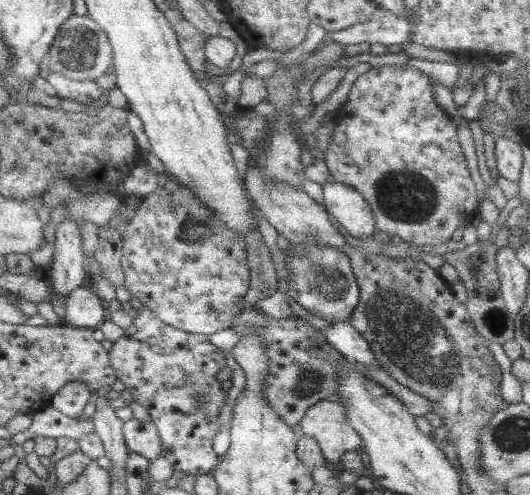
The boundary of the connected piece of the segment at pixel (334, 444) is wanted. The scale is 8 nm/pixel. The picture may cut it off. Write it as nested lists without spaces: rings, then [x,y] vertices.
[[[319,401],[307,411],[300,426],[303,434],[315,438],[333,467],[339,467],[347,452],[361,451],[365,444],[363,436],[349,424],[347,407],[340,401]]]

